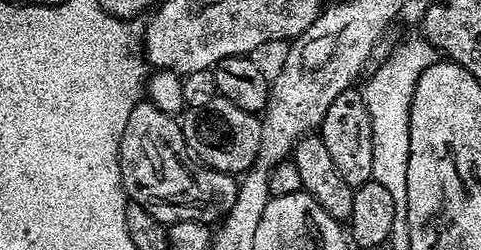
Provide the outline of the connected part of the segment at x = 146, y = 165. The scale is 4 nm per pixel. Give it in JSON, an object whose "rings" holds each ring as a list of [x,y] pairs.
{"rings":[[[148,101],[137,103],[131,117],[127,117],[127,129],[123,129],[121,138],[121,189],[132,202],[166,225],[179,221],[216,224],[235,205],[238,180],[204,165],[184,163],[181,154],[186,151],[185,138],[179,134],[174,116]]]}

